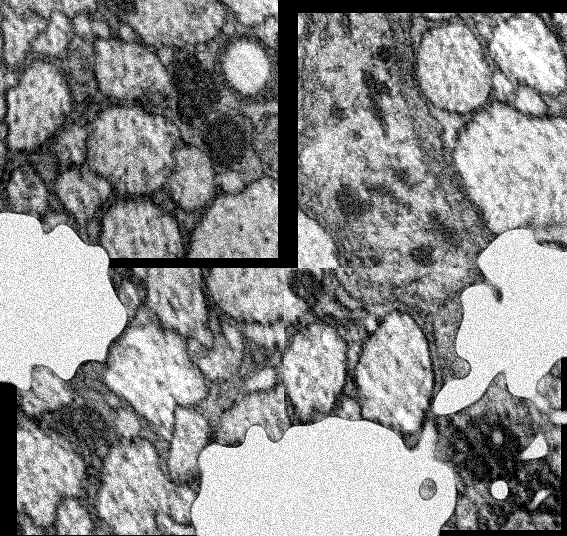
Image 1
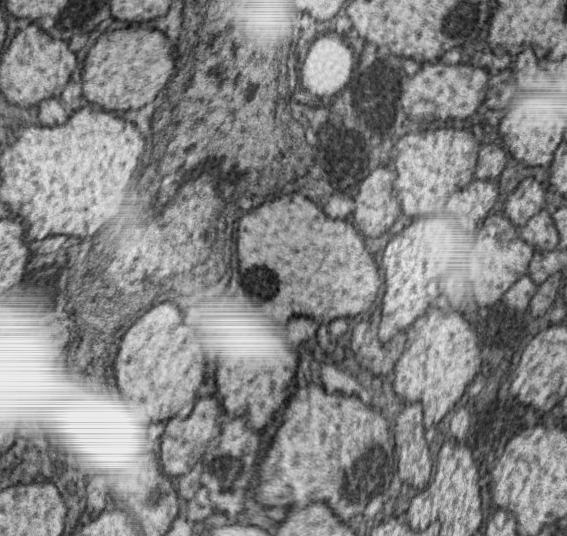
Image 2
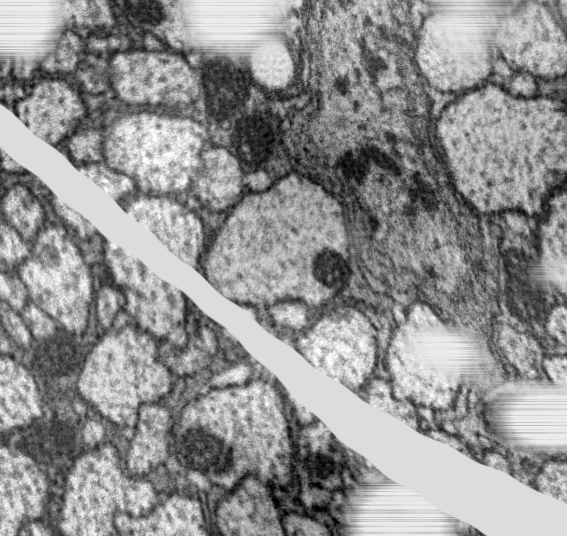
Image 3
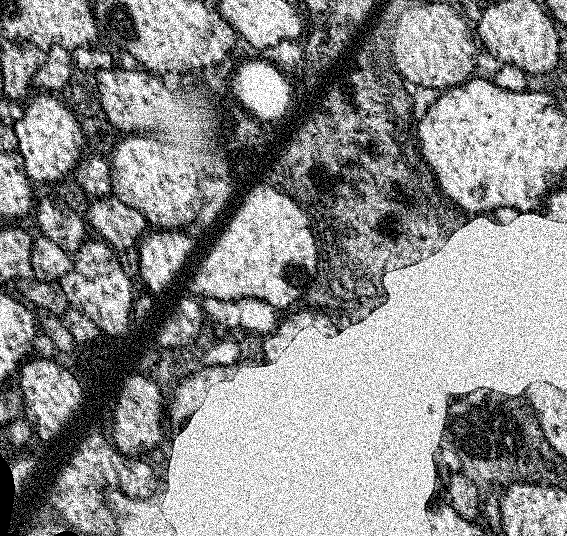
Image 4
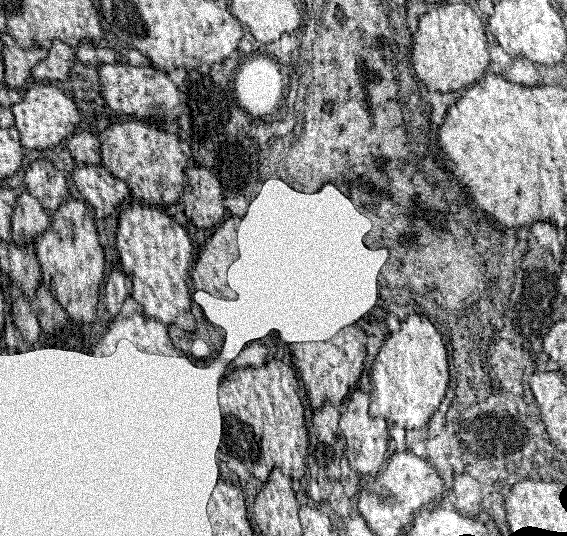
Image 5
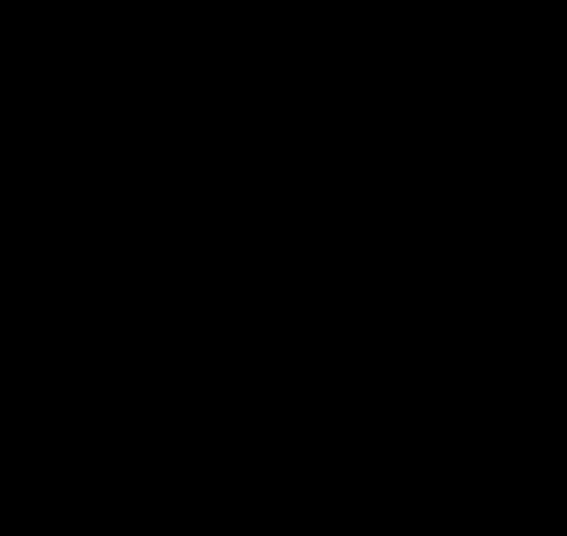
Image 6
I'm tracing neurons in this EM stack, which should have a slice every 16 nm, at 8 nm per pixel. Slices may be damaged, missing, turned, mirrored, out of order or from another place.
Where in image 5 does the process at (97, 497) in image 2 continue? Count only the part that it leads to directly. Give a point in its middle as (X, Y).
(468, 490)

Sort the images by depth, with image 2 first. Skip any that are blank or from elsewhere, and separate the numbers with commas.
2, 3, 5, 1, 4

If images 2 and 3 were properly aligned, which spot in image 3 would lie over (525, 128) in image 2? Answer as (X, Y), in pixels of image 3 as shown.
(55, 113)

